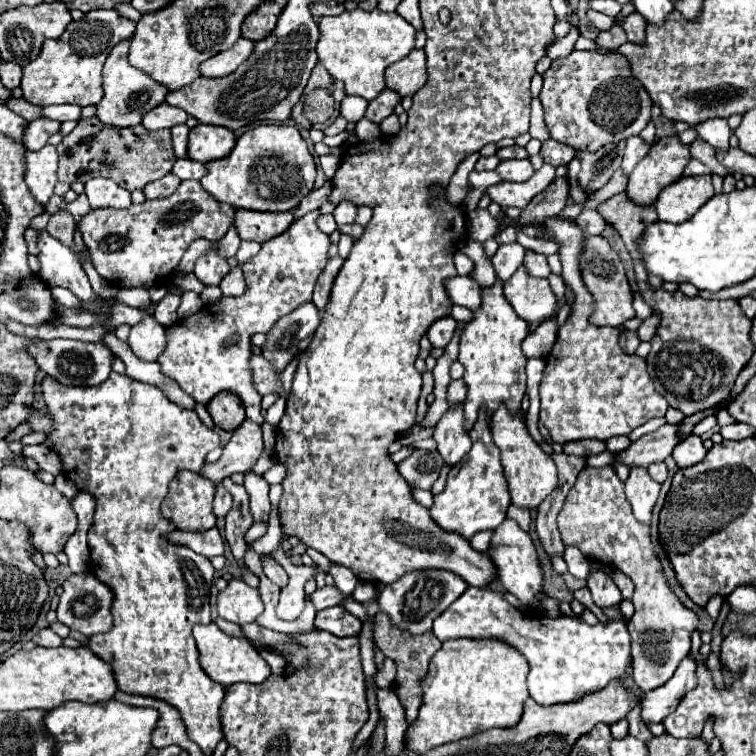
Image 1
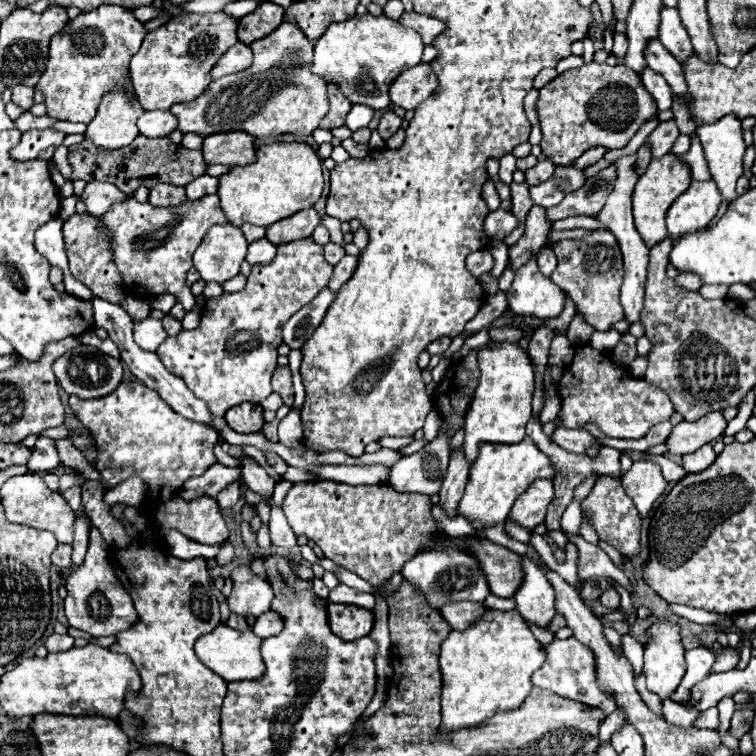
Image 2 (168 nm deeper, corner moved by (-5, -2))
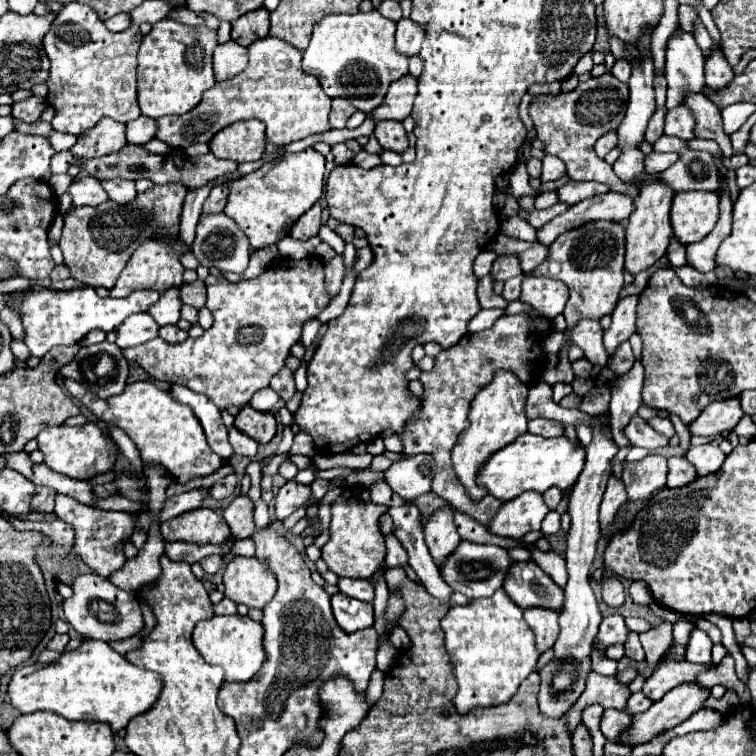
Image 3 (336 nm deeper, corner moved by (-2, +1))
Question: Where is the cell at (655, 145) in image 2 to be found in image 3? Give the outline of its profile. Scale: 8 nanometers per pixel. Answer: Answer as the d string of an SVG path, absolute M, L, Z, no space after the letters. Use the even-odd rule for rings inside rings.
M677 106L677 108L669 110L667 118L665 118L665 134L677 136L681 140L693 140L695 138L693 112L689 112L689 108L685 108L685 106Z

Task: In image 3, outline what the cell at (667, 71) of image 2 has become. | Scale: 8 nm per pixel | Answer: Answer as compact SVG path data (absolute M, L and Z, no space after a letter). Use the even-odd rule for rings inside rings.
M689 94L685 100L685 106L689 106L695 114L695 136L705 140L715 140L723 152L725 158L733 156L733 146L729 140L729 134L723 130L721 122L721 110L711 104L711 100L705 94Z

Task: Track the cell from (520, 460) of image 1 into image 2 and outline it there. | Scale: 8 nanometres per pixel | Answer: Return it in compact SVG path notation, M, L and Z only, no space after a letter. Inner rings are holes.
M536 479L536 483L532 483L532 487L528 487L528 491L520 495L520 499L516 499L510 511L510 519L526 529L534 529L538 523L544 521L546 507L550 505L552 495L552 479Z

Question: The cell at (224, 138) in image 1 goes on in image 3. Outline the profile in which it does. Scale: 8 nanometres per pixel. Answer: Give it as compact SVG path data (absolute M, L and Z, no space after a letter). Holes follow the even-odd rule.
M259 120L233 122L213 136L209 148L215 156L235 160L235 162L253 162L259 160L265 152L265 124Z

